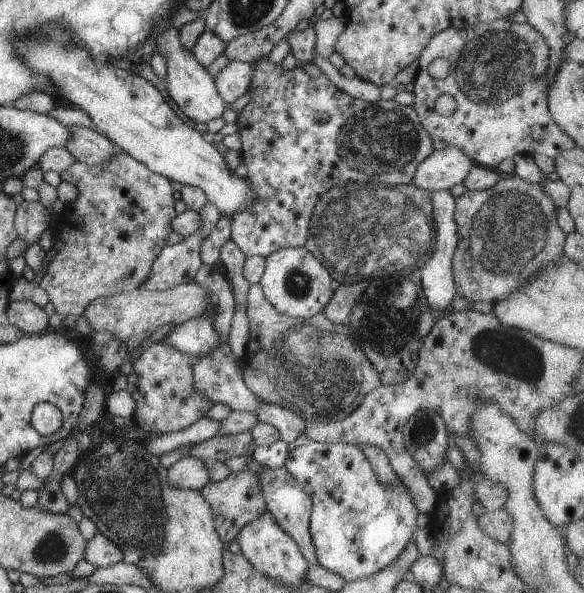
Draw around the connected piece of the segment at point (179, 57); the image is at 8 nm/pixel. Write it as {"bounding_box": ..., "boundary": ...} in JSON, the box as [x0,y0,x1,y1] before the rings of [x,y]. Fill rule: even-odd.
{"bounding_box":[149,27,227,123],"boundary":[[[171,27],[162,35],[156,36],[156,40],[149,45],[152,52],[161,52],[167,58],[168,75],[165,78],[168,81],[169,96],[191,120],[207,123],[213,118],[222,116],[227,104],[217,92],[214,79],[211,78],[206,68],[193,57],[191,52],[182,48],[178,34],[178,30]]]}

